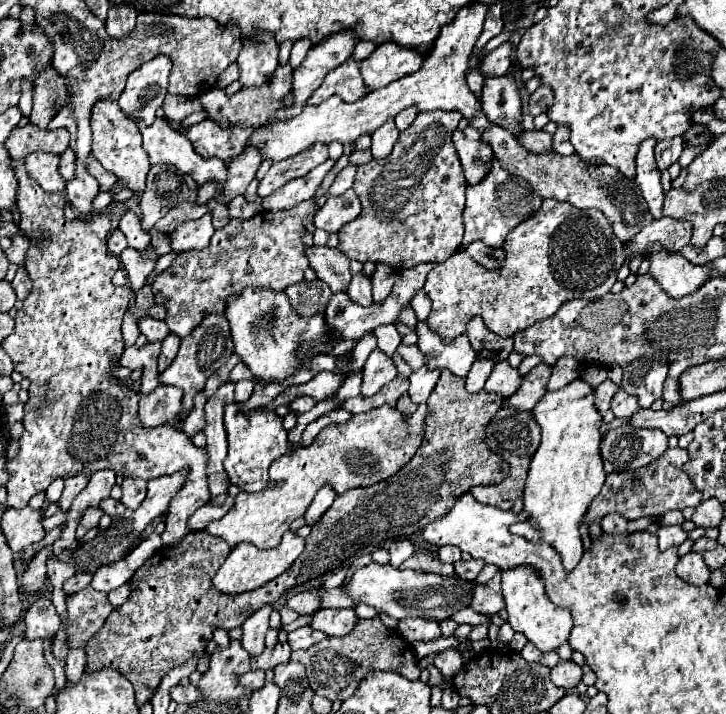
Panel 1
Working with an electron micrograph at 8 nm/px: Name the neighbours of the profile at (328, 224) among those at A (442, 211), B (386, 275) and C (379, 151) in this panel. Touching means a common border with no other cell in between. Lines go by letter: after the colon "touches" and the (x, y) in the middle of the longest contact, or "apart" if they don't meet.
A: touches (359, 210)
B: apart
C: apart

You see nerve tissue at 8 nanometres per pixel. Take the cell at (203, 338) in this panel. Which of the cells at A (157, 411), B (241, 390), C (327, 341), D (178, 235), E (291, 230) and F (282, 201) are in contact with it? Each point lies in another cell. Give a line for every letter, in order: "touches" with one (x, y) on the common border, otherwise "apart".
A: touches (179, 389)
B: apart
C: touches (230, 333)
D: apart
E: touches (202, 321)
F: apart

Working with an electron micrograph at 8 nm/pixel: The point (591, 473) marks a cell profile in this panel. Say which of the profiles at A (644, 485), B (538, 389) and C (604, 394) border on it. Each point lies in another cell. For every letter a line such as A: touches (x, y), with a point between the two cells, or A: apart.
A: touches (596, 495)
B: touches (537, 402)
C: touches (594, 403)

